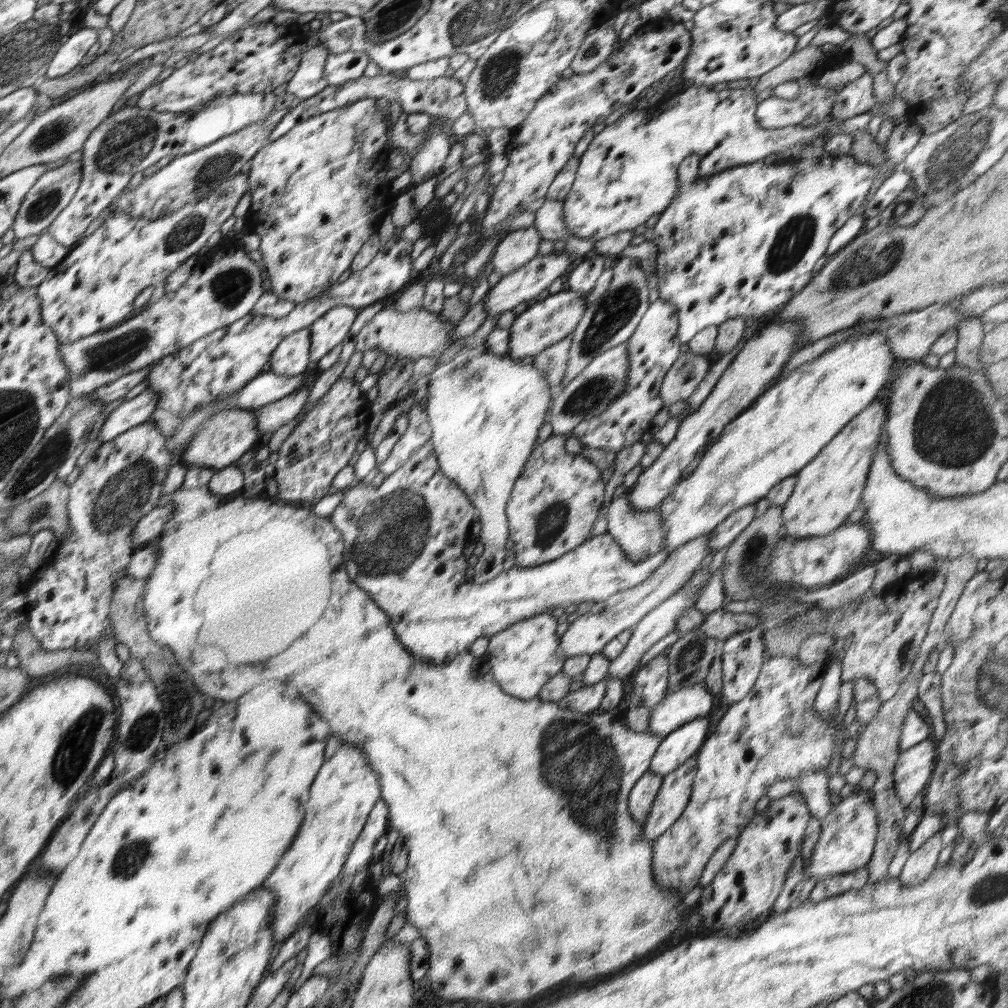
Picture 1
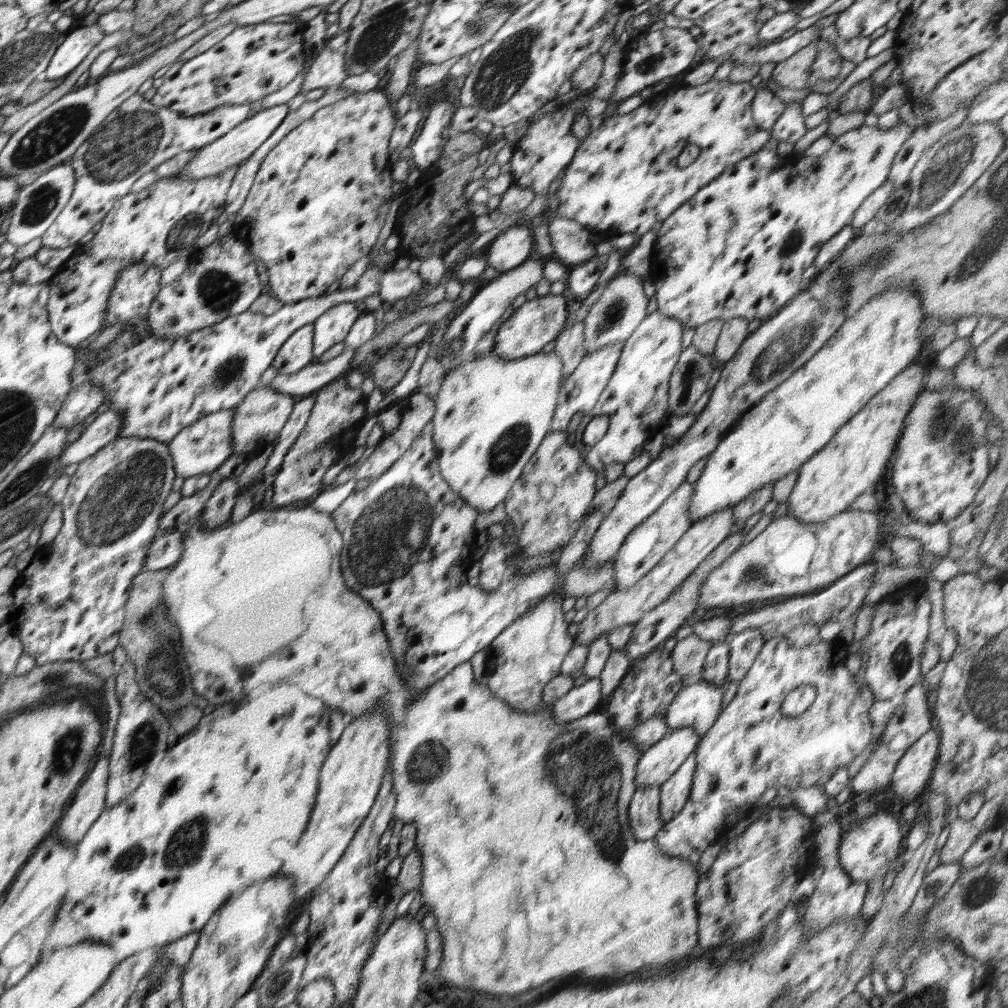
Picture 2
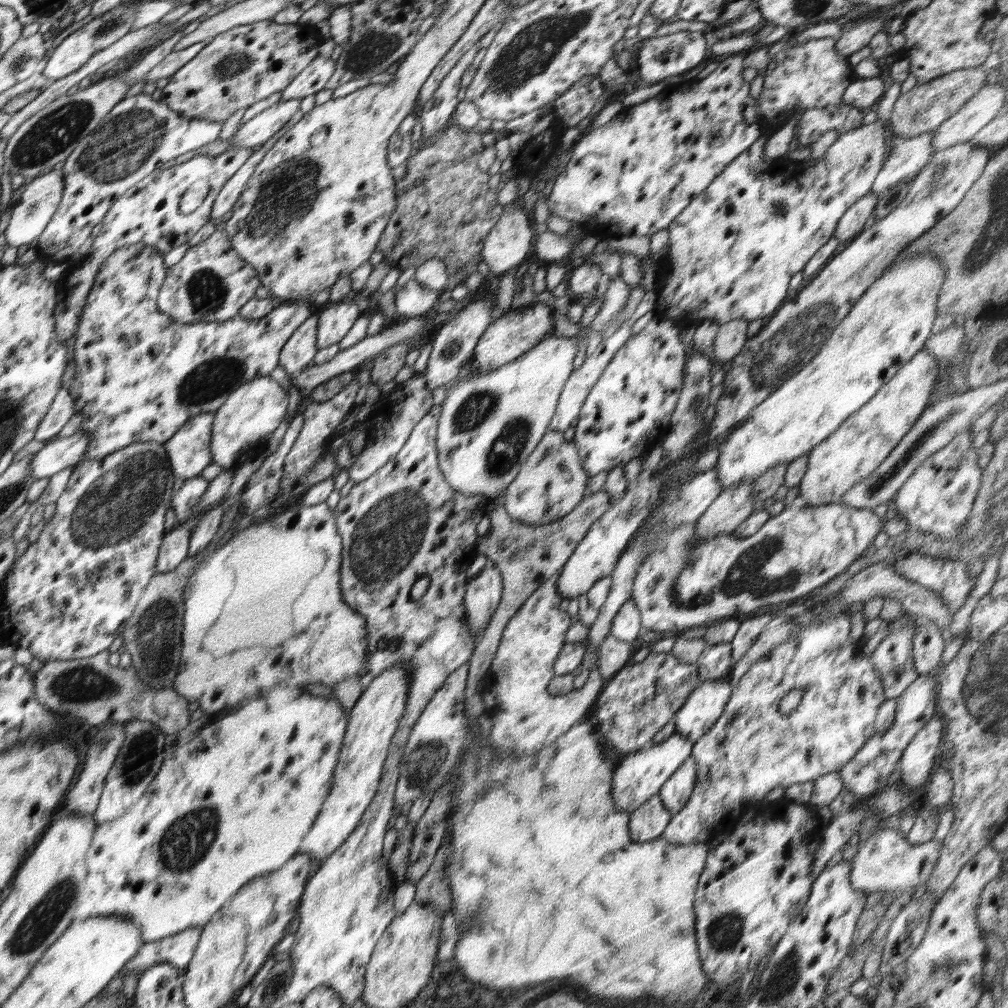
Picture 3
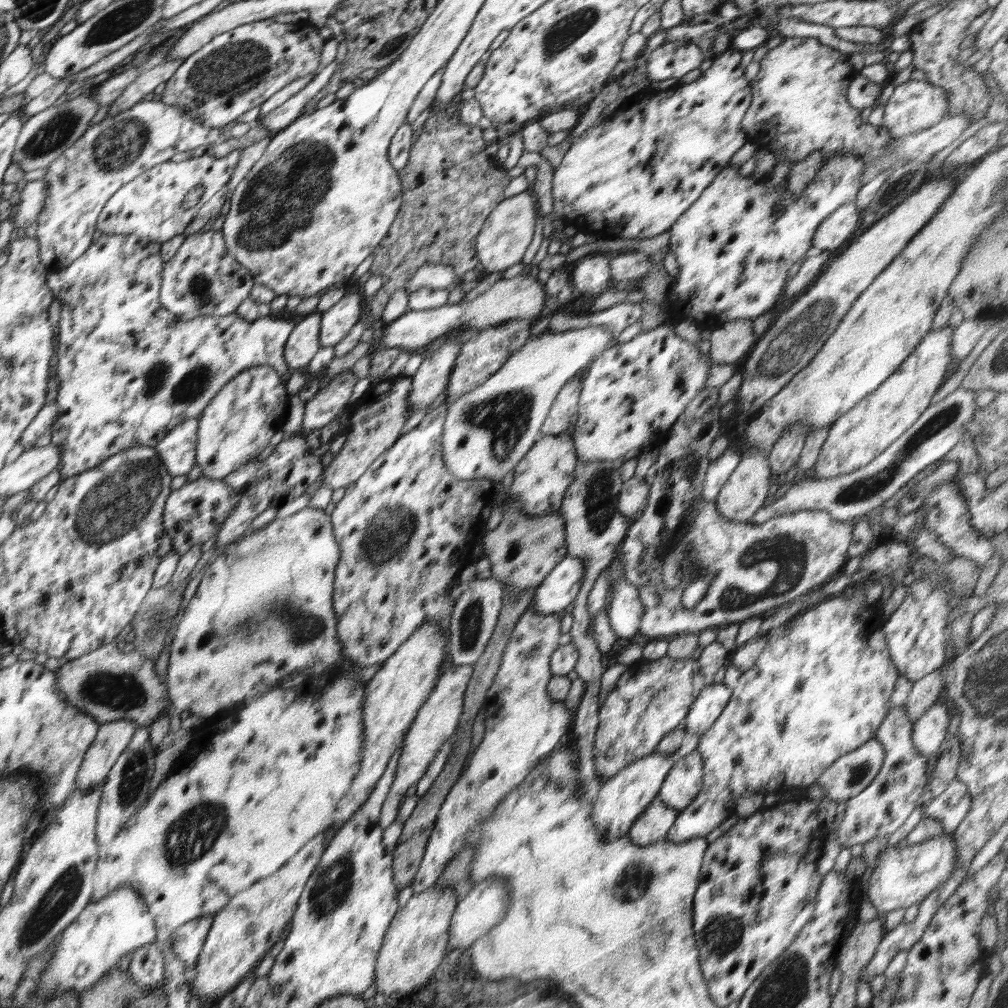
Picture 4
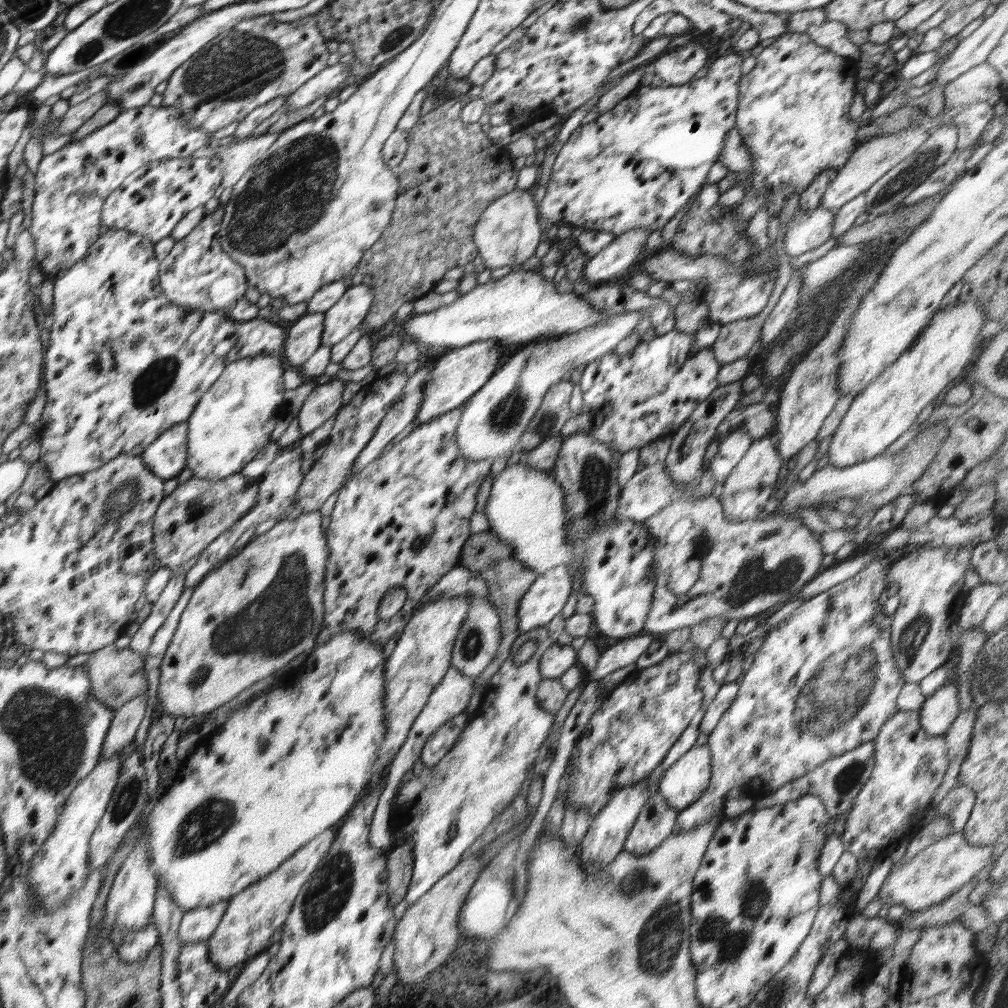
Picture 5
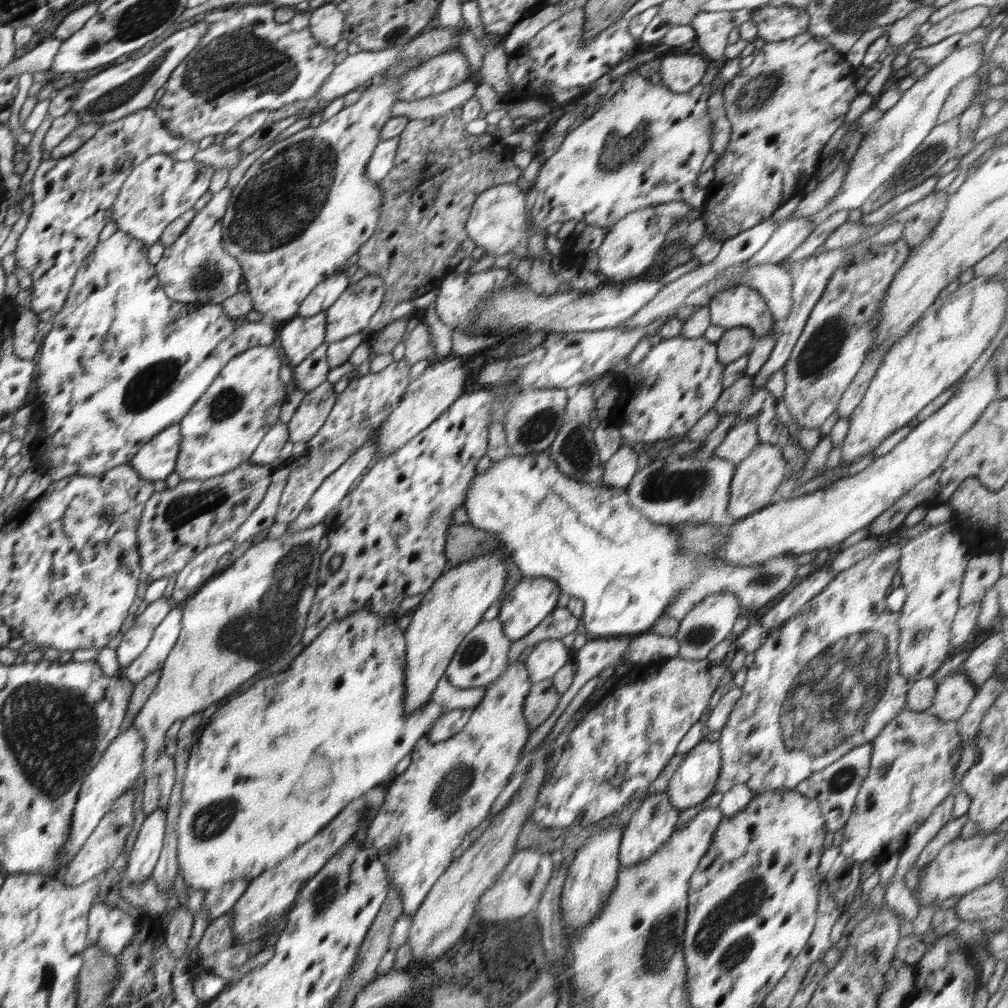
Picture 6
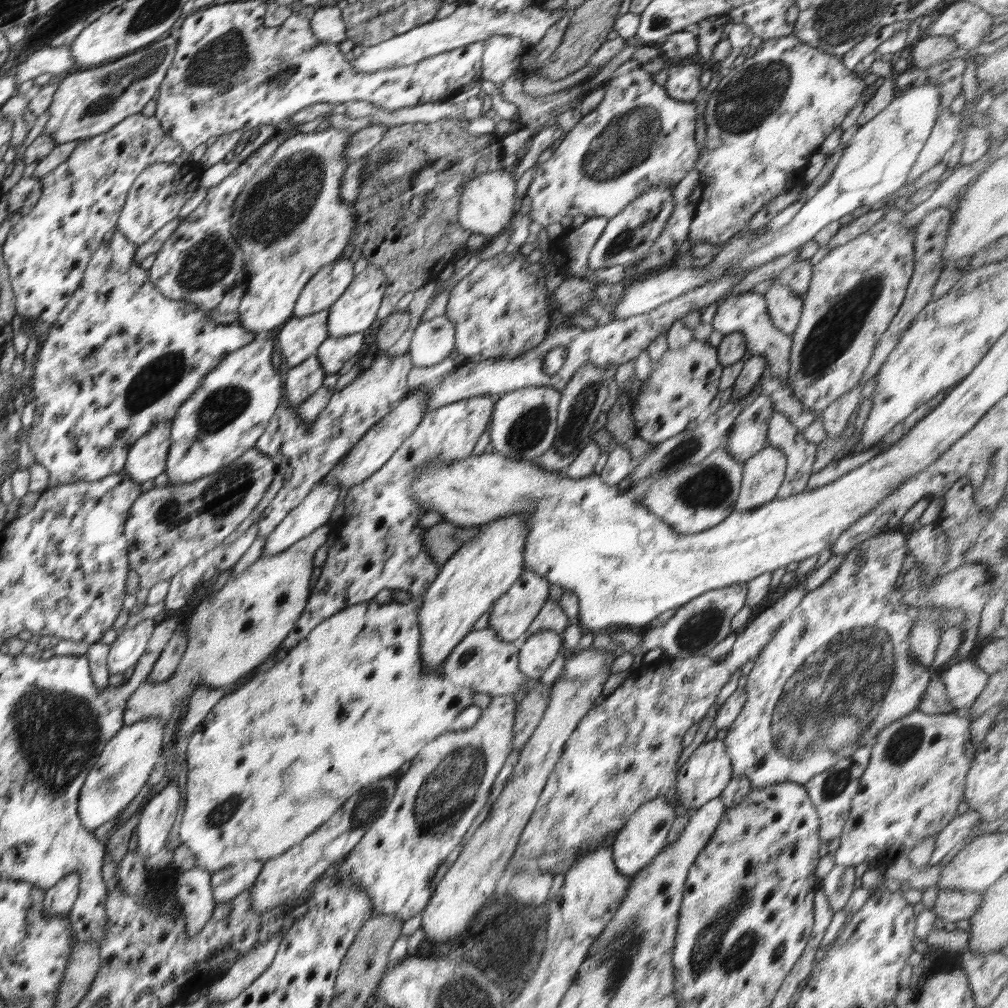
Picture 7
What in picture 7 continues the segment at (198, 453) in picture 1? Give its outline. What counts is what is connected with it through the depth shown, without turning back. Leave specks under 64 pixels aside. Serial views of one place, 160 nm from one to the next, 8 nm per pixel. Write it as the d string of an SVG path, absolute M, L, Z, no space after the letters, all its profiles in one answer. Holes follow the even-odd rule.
M162 422L154 425L154 432L146 432L146 440L138 440L134 444L134 452L130 452L130 464L126 465L134 481L154 480L165 471L170 440L171 423Z

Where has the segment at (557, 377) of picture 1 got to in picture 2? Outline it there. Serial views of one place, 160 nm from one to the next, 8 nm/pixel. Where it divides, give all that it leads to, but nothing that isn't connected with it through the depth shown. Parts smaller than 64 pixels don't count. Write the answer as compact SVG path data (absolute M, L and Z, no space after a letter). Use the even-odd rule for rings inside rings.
M575 320L572 326L564 328L558 335L558 340L554 346L554 352L560 357L562 365L562 379L568 378L578 367L579 362L585 357L587 352L583 347L584 342L583 321Z

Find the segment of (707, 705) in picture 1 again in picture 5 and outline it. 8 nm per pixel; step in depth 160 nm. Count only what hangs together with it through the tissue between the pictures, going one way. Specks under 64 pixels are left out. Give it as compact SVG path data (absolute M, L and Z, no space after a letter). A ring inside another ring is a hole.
M736 681L722 684L718 693L714 696L714 700L710 702L704 716L699 724L699 735L708 738L709 734L716 728L717 723L724 715L724 712L732 705L736 699L739 685Z

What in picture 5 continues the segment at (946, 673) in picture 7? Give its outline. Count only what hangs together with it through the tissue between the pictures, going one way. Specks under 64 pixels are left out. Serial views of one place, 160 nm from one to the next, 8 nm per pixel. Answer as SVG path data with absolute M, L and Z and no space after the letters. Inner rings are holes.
M954 683L944 685L925 698L924 705L919 710L919 721L926 734L933 737L945 734L959 716L958 698L959 690Z

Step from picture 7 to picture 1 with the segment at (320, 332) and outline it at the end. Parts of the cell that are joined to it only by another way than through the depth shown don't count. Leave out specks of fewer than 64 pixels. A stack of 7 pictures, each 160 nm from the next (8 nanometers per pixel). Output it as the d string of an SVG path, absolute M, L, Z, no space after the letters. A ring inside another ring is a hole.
M306 327L283 338L272 353L271 372L289 377L302 375L310 364L310 335L310 329Z

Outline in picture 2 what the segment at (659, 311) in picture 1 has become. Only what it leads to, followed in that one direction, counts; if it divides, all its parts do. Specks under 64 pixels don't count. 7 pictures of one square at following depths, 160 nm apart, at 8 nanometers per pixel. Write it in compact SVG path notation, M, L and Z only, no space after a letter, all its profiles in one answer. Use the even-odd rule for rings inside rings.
M656 310L652 312L634 329L634 332L623 343L623 349L618 359L616 370L607 385L602 389L597 403L592 411L587 412L577 430L575 431L575 447L582 453L586 464L596 472L604 471L609 464L614 462L627 463L635 456L644 452L644 442L654 436L662 426L662 418L669 412L668 391L672 372L676 367L680 353L683 351L681 344L683 326L679 320L666 316ZM595 416L608 416L609 427L604 437L594 444L586 445L582 441L585 426Z

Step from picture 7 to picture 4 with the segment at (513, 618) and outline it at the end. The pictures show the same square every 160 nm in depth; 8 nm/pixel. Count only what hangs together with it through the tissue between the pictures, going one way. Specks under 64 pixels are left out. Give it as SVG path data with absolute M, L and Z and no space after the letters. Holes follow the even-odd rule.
M566 555L538 586L533 597L534 611L547 614L563 611L573 604L586 580L586 562L581 556Z

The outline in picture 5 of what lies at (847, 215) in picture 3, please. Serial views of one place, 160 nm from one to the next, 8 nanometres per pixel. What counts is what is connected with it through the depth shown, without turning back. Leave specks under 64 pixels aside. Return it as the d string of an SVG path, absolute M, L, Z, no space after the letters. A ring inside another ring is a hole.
M822 207L808 212L797 209L786 228L784 252L794 258L831 239L836 211Z

